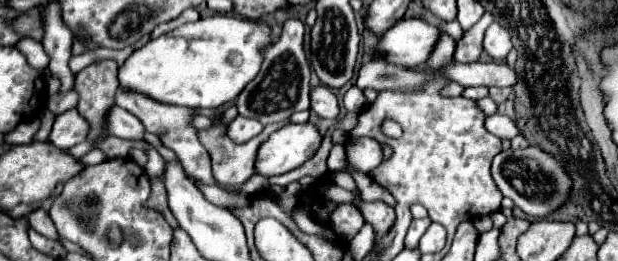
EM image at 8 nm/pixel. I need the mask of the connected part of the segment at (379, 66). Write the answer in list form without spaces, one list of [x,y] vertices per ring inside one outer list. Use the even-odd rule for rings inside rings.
[[[375,58],[375,60],[365,62],[359,68],[357,86],[361,90],[375,88],[377,92],[397,90],[397,88],[415,90],[417,86],[421,86],[421,82],[425,82],[425,78],[429,78],[429,74],[411,72],[409,68],[403,68],[403,66],[389,66],[381,58]]]

